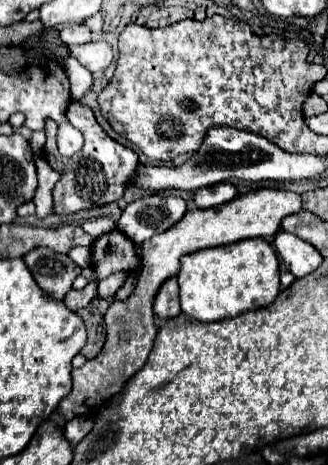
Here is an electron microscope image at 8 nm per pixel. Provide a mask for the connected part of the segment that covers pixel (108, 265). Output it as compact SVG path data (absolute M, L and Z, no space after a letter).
M112 230L96 238L90 246L90 266L92 266L92 278L78 276L74 280L74 288L84 288L88 282L100 282L110 274L136 274L140 268L140 258L136 252L136 244L126 238L126 234Z

